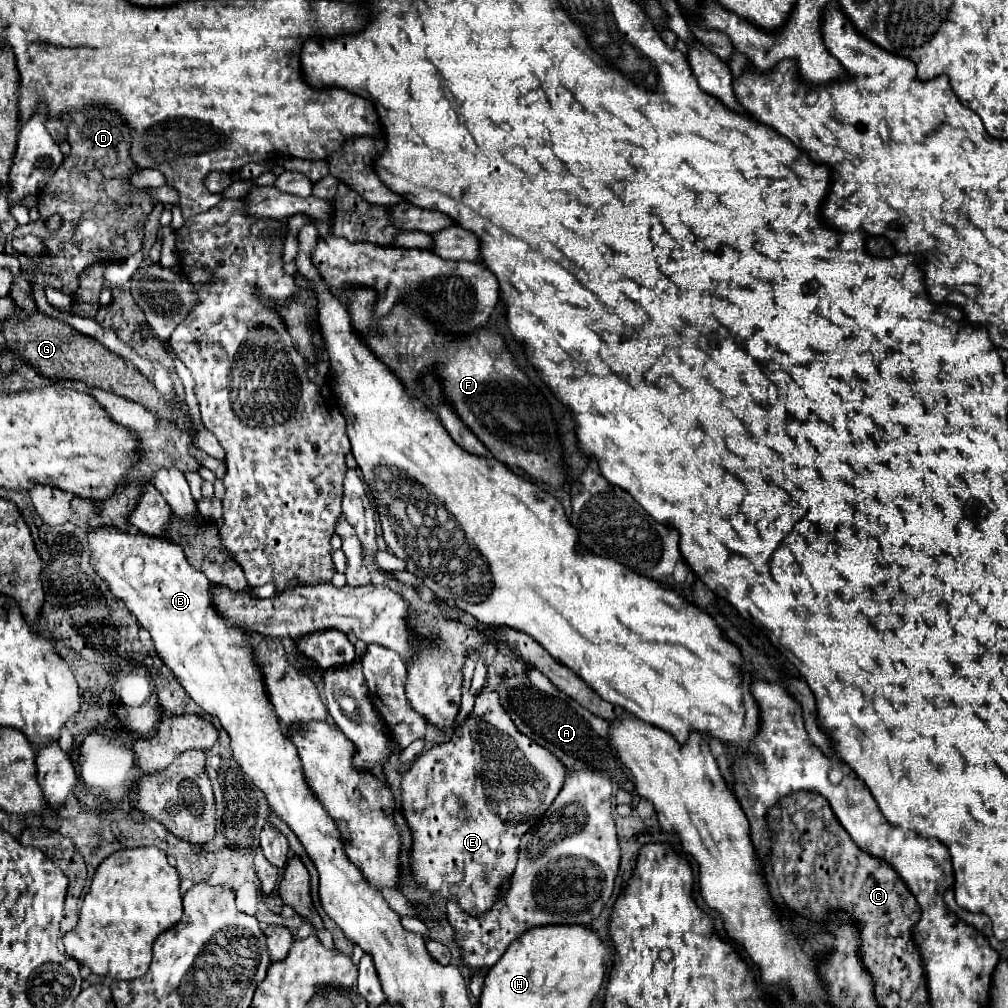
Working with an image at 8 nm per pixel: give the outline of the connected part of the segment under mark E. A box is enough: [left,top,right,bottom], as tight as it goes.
[402,688,566,916]

